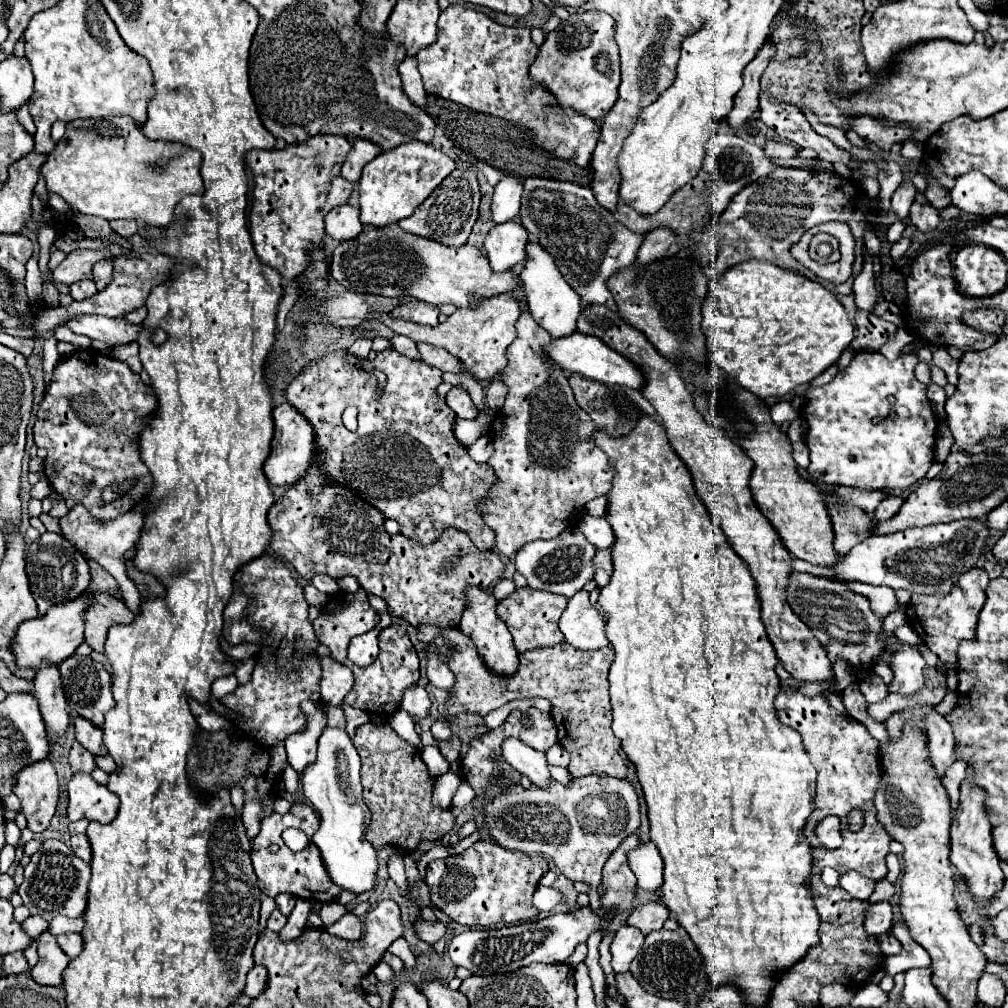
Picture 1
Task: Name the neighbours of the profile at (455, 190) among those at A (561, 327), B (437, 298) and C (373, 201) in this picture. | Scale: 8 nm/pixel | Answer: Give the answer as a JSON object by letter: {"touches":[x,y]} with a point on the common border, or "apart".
{"A":"apart","B":{"touches":[428,238]},"C":{"touches":[430,193]}}

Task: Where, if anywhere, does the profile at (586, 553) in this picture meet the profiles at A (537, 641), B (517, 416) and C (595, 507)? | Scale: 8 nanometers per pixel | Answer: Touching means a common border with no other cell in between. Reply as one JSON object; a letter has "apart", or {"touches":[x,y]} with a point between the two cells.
{"A":{"touches":[547,591]},"B":{"touches":[544,539]},"C":"apart"}

